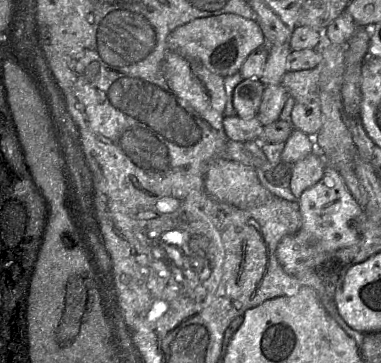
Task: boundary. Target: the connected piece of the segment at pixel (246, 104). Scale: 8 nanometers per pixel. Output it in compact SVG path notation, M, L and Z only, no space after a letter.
M243 79L233 94L233 106L237 116L244 119L257 116L265 88L261 79Z

